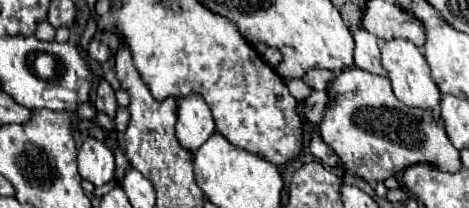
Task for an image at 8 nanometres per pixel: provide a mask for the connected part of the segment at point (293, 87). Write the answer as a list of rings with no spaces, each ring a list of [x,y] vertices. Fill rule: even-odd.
[[[296,78],[296,80],[286,82],[286,86],[288,86],[288,92],[294,96],[294,100],[296,100],[296,102],[302,102],[302,100],[310,94],[310,88],[308,88],[304,82],[300,82],[298,78]]]

